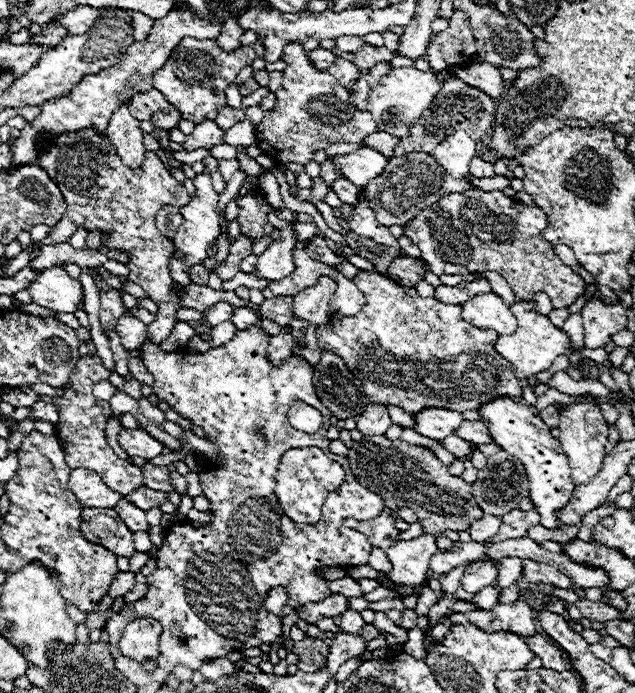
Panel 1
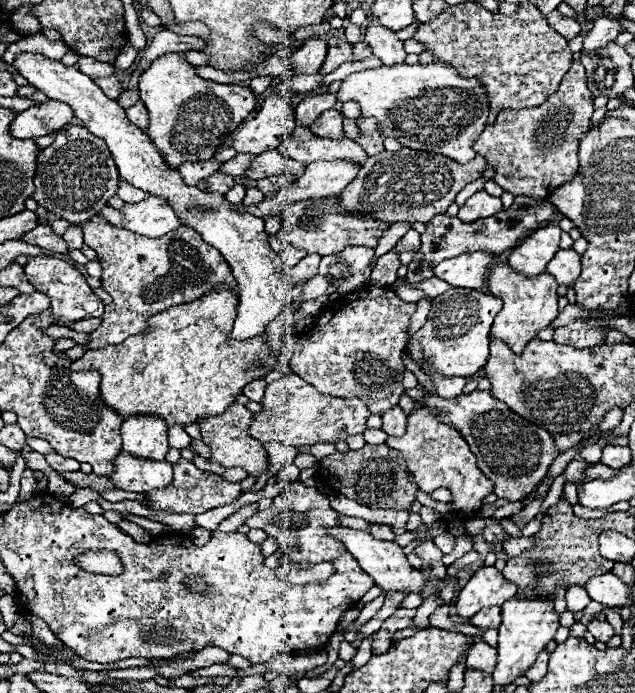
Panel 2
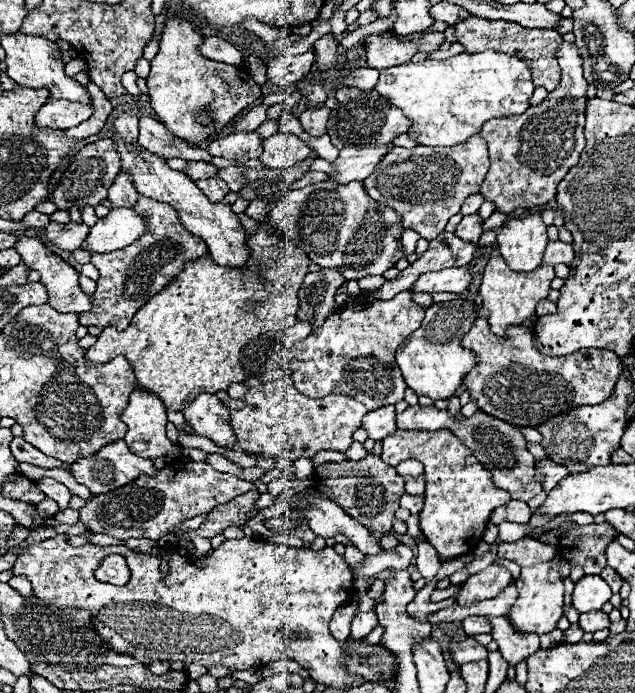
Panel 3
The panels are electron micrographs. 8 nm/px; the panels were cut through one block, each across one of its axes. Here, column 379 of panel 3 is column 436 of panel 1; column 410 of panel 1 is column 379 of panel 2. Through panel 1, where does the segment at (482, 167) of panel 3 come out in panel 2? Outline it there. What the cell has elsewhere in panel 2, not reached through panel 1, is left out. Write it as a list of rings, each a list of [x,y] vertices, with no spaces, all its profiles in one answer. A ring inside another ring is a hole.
[[[402,148],[396,152],[384,150],[376,156],[370,156],[362,166],[358,176],[344,188],[340,194],[340,206],[348,212],[356,212],[362,216],[372,216],[384,222],[424,222],[432,220],[432,216],[444,214],[448,206],[454,202],[456,194],[470,182],[478,180],[486,170],[486,160],[476,154],[468,164],[456,164],[456,160],[448,160],[448,156],[440,156],[434,152]]]

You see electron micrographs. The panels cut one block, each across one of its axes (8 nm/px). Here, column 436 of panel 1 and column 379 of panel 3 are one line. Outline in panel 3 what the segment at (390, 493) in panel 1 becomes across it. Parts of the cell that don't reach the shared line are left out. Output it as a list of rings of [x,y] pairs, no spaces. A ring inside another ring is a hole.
[[[368,454],[364,460],[344,460],[340,464],[328,462],[316,466],[316,490],[330,500],[334,500],[348,516],[356,518],[364,528],[388,534],[392,530],[394,512],[398,508],[398,500],[404,494],[404,478],[382,458]]]

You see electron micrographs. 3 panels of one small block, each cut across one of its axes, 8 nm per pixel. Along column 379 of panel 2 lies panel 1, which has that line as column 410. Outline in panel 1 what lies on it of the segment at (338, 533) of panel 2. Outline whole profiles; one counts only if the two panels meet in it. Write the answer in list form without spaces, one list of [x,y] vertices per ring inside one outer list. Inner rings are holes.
[[[422,534],[414,540],[396,542],[392,548],[386,550],[388,560],[392,562],[392,572],[388,576],[398,578],[398,584],[416,588],[424,582],[428,562],[436,552],[436,536],[432,534]]]

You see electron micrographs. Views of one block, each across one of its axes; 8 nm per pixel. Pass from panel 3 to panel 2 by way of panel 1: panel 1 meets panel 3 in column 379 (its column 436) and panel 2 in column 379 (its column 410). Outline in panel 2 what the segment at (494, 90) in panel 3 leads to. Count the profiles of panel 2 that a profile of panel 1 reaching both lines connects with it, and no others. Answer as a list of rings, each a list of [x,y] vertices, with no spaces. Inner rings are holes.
[[[432,62],[428,66],[394,64],[394,66],[380,66],[380,68],[354,72],[342,82],[338,100],[340,102],[356,100],[360,104],[362,116],[376,118],[380,124],[380,130],[386,138],[392,136],[402,146],[408,146],[414,150],[428,150],[428,152],[444,154],[448,158],[454,158],[458,164],[466,164],[468,160],[472,160],[476,156],[476,152],[472,150],[472,144],[484,130],[486,116],[490,112],[484,84],[476,78],[460,76],[450,64],[444,64],[444,62]]]

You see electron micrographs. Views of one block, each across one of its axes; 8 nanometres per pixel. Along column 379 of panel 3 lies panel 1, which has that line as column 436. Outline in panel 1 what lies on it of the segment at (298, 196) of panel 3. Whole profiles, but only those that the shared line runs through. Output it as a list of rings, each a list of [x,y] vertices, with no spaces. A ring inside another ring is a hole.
[[[466,190],[450,192],[402,230],[420,248],[422,258],[436,276],[494,270],[508,280],[518,300],[534,302],[536,292],[546,292],[554,308],[568,308],[586,292],[586,282],[556,258],[552,244],[542,236],[546,226],[548,216],[540,208],[524,206],[500,190]]]

